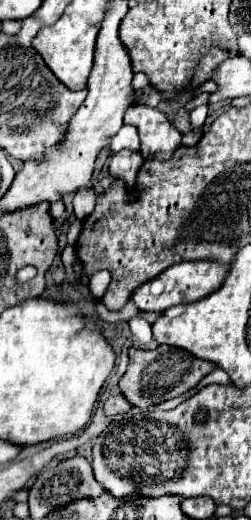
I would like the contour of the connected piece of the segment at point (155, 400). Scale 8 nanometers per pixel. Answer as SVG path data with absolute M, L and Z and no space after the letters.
M159 345L157 349L129 349L129 367L125 375L119 381L121 393L127 397L127 401L135 407L147 409L151 405L159 405L167 399L173 399L191 387L195 387L205 375L209 375L217 365L211 361L203 361L195 355L191 355L185 349L179 347L169 347L169 345Z

